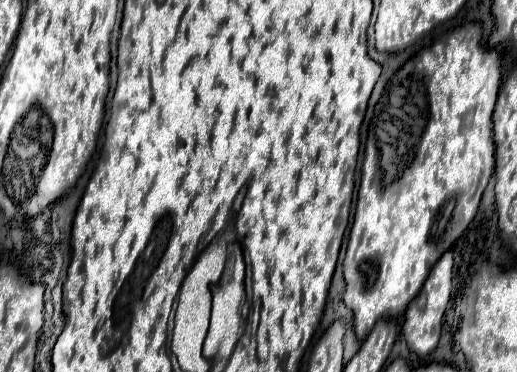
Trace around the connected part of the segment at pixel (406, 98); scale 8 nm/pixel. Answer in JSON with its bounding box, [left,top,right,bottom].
[343,22,501,340]

